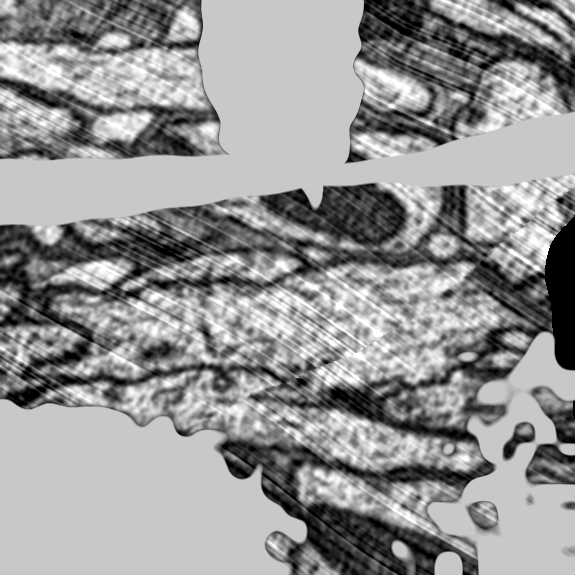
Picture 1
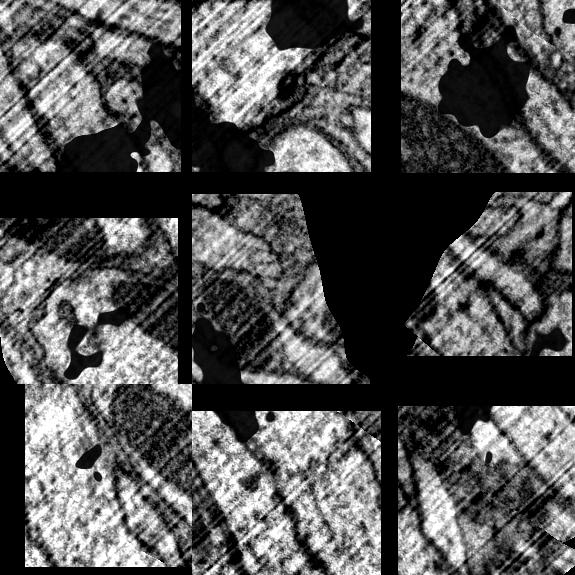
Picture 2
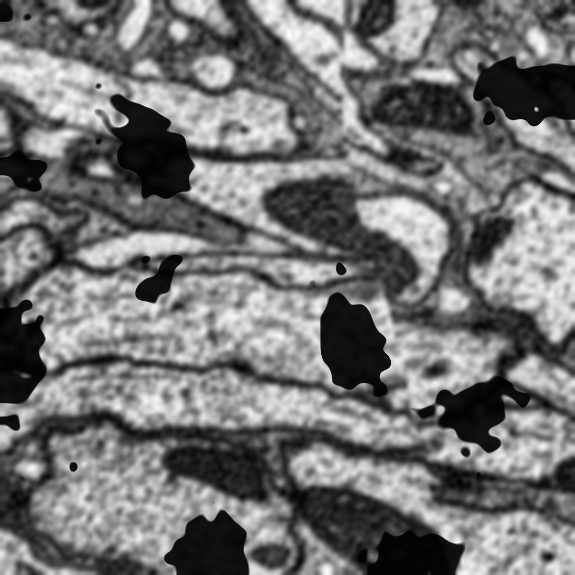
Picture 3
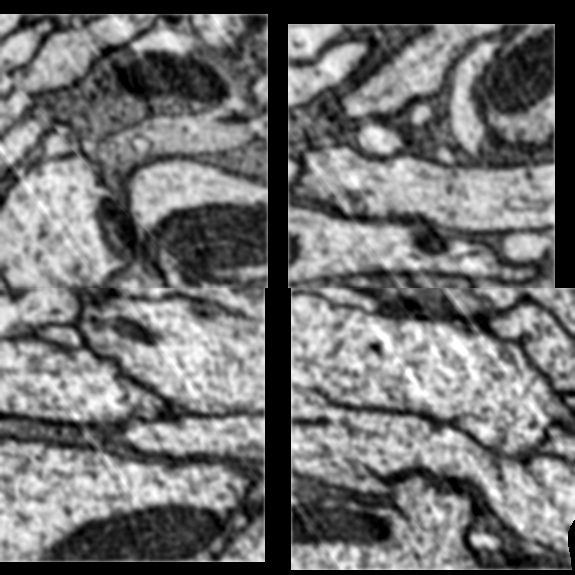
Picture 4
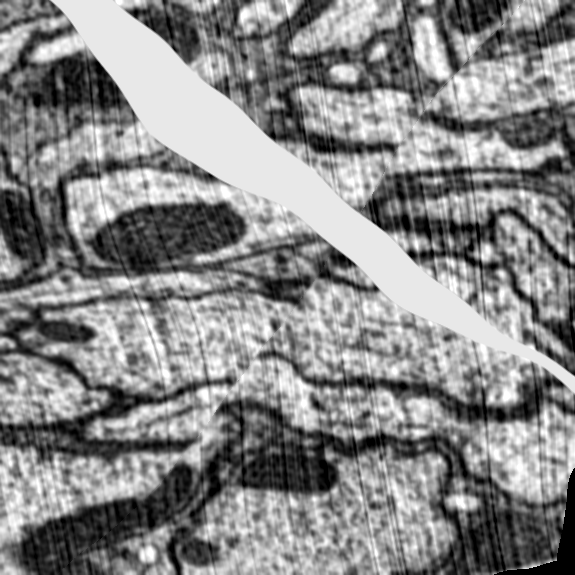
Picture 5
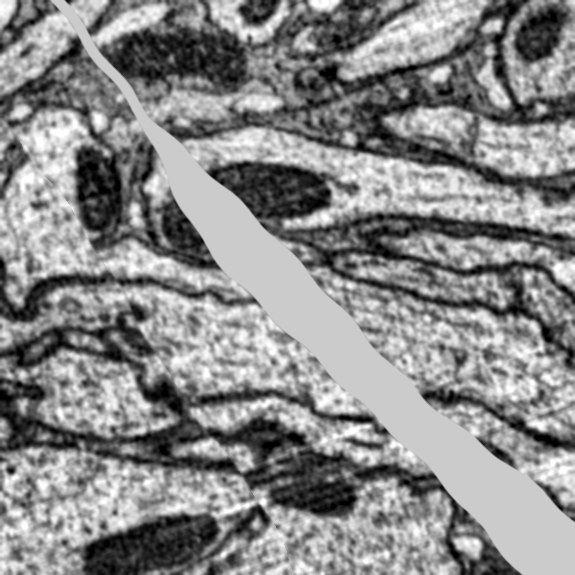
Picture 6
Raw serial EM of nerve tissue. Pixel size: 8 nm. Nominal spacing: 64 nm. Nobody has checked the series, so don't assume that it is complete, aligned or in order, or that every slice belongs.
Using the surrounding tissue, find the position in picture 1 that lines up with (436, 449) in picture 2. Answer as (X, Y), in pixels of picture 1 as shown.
(138, 224)

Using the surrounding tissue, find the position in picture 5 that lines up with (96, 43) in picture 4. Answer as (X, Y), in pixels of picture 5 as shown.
(28, 45)

